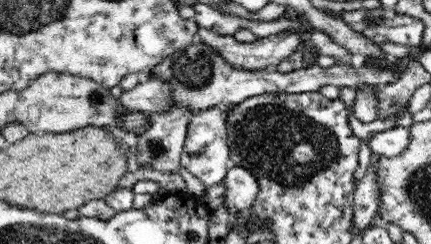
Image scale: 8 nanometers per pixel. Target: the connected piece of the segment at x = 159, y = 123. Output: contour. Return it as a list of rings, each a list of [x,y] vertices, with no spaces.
[[[175,107],[171,109],[171,112],[166,112],[165,114],[149,114],[153,124],[143,135],[139,135],[139,140],[135,146],[135,155],[131,158],[132,170],[149,167],[164,175],[180,175],[182,168],[180,162],[181,151],[187,135],[188,123],[194,114],[189,109],[185,109],[185,107]]]

